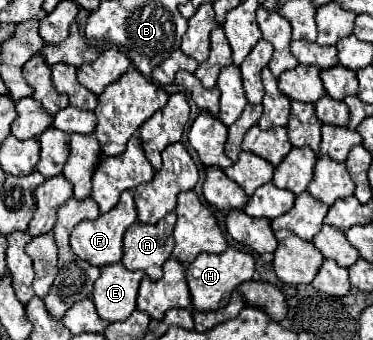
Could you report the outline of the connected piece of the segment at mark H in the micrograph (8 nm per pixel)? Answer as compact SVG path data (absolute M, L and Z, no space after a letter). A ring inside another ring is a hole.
M228 248L222 254L198 254L198 258L186 268L186 280L192 296L192 310L214 312L228 304L228 298L236 286L252 280L254 258L238 248Z

